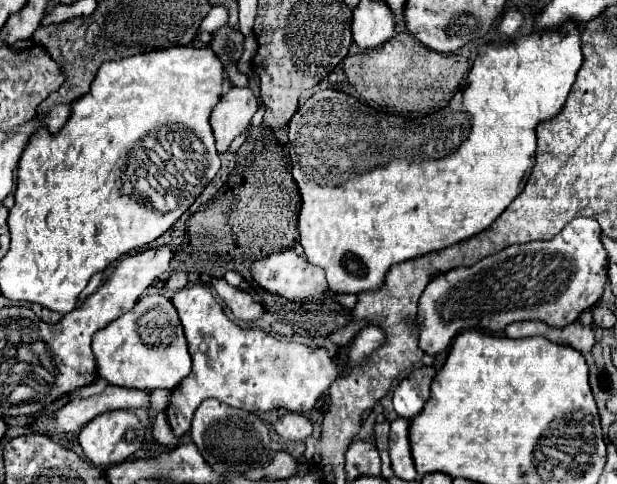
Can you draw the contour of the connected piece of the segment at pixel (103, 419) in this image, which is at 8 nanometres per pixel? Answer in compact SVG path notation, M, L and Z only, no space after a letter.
M114 410L114 412L106 412L102 416L96 416L94 420L90 420L78 434L78 442L84 450L84 456L102 468L126 462L134 456L134 452L142 446L146 436L146 430L142 426L142 422L138 420L138 416L130 410Z

